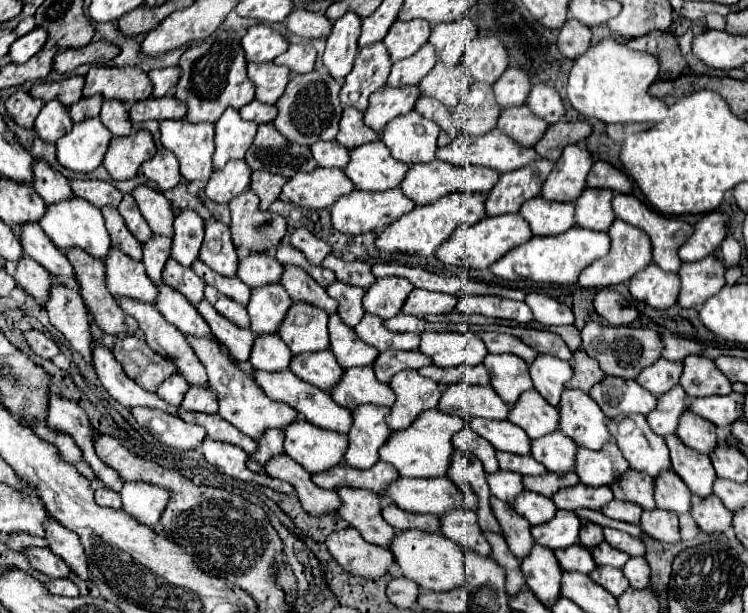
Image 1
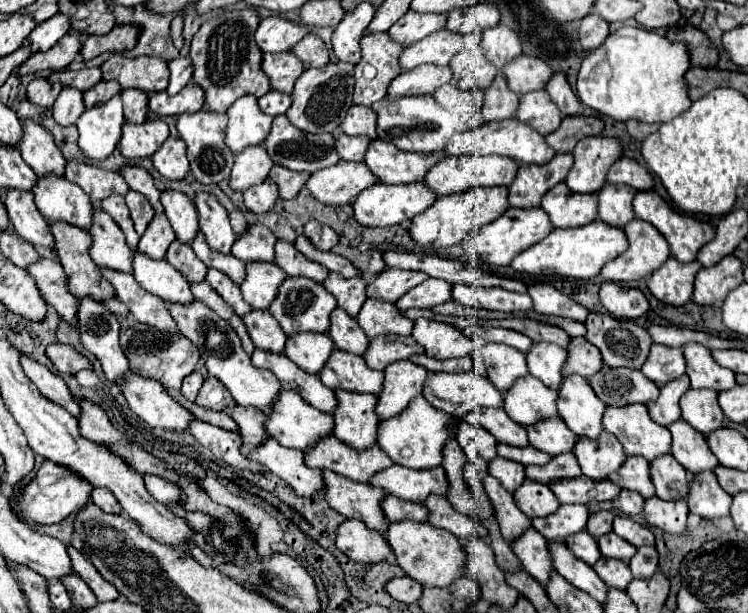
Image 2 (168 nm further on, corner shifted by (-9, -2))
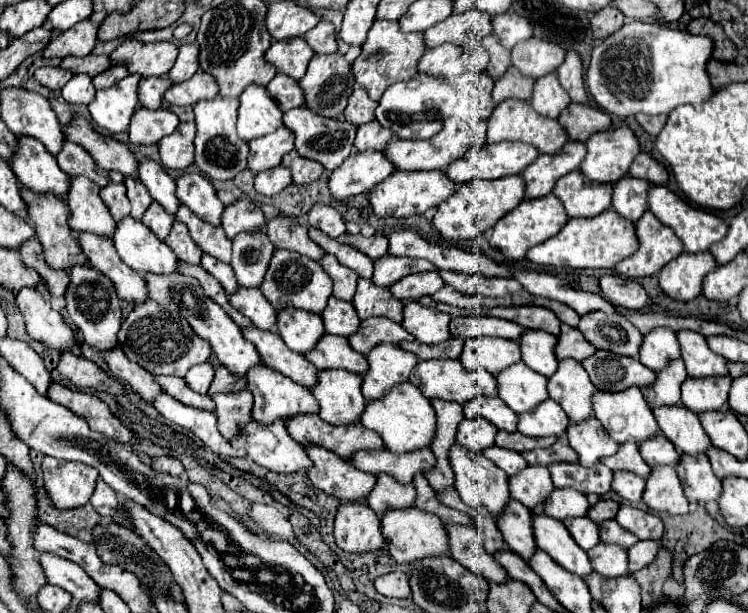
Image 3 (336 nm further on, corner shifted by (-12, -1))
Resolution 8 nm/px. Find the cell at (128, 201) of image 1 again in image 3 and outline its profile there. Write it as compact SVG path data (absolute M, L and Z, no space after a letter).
M124 178L124 184L128 188L128 198L130 198L130 204L132 204L132 210L130 210L130 216L140 220L144 210L148 208L148 204L152 202L148 190L136 180L136 178Z

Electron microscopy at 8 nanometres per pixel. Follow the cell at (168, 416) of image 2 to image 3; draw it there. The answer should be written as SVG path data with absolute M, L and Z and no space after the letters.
M116 346L116 350L108 350L108 354L102 354L110 372L122 380L124 384L128 384L134 392L138 392L146 402L152 402L156 398L156 394L160 394L160 386L156 386L152 374L148 370L144 370L142 366L136 366L134 362L130 362L122 348Z

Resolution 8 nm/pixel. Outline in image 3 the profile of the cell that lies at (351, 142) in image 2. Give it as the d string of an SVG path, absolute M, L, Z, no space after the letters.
M372 120L372 122L366 122L364 126L358 126L354 146L358 150L384 150L390 138L392 138L390 130L384 130L384 126Z

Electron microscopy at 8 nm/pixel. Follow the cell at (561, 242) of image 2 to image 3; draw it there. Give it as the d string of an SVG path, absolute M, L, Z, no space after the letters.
M612 208L596 218L570 218L568 224L550 240L528 250L528 260L544 266L570 266L570 268L614 268L620 260L638 250L636 226L620 218Z

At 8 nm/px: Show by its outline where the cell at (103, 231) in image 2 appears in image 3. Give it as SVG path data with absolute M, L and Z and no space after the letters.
M72 178L64 204L70 210L70 226L76 232L94 232L112 238L116 222L98 196L98 186L88 178Z

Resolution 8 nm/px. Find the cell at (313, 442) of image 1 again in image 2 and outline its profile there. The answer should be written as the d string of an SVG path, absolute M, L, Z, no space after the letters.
M281 391L281 397L277 399L277 407L273 407L269 421L265 425L265 429L273 435L273 439L277 439L283 447L289 449L299 449L299 451L309 451L311 447L317 445L317 441L327 439L333 435L333 417L329 417L327 413L321 413L317 409L313 409L309 403L301 401L301 397L295 391Z

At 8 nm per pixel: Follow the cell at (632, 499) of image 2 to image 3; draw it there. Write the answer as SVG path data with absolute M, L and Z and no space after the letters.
M614 472L612 478L612 490L618 492L624 500L628 500L630 504L636 504L642 500L642 492L644 492L644 478L628 474L628 472Z

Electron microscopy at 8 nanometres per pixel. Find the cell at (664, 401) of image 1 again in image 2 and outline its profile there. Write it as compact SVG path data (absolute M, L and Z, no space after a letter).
M683 375L681 379L675 379L671 383L667 383L665 387L661 387L661 395L657 401L647 403L649 415L655 423L667 427L675 421L681 419L681 407L679 407L679 399L689 391L689 377Z

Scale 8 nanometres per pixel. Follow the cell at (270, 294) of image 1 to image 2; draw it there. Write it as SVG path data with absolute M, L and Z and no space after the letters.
M247 263L247 277L241 285L241 293L245 297L245 301L257 309L257 311L269 311L273 299L277 299L279 291L277 287L281 287L281 283L285 281L285 273L277 267L277 265L269 265L269 263Z

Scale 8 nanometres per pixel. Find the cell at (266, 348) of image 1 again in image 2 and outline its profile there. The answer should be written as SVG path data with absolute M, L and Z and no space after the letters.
M251 311L247 317L243 317L243 321L257 349L277 355L285 353L287 335L281 331L279 323L271 317L269 311Z

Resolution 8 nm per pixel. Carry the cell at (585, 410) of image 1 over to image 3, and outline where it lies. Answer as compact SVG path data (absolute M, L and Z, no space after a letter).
M572 358L558 364L556 374L548 378L548 396L562 406L570 422L582 422L592 416L592 386L586 370Z

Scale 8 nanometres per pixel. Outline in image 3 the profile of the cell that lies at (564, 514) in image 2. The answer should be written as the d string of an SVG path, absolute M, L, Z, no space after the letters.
M552 490L548 502L544 506L536 506L534 514L546 514L556 520L564 520L570 516L586 516L590 504L584 494L576 494L576 490Z

